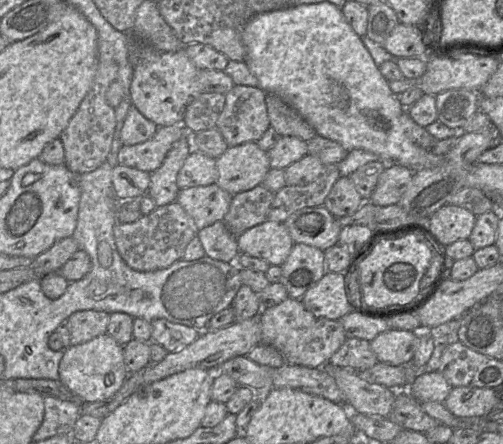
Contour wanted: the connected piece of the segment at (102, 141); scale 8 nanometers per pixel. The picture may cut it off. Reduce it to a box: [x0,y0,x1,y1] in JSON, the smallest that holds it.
[59,62,118,174]

